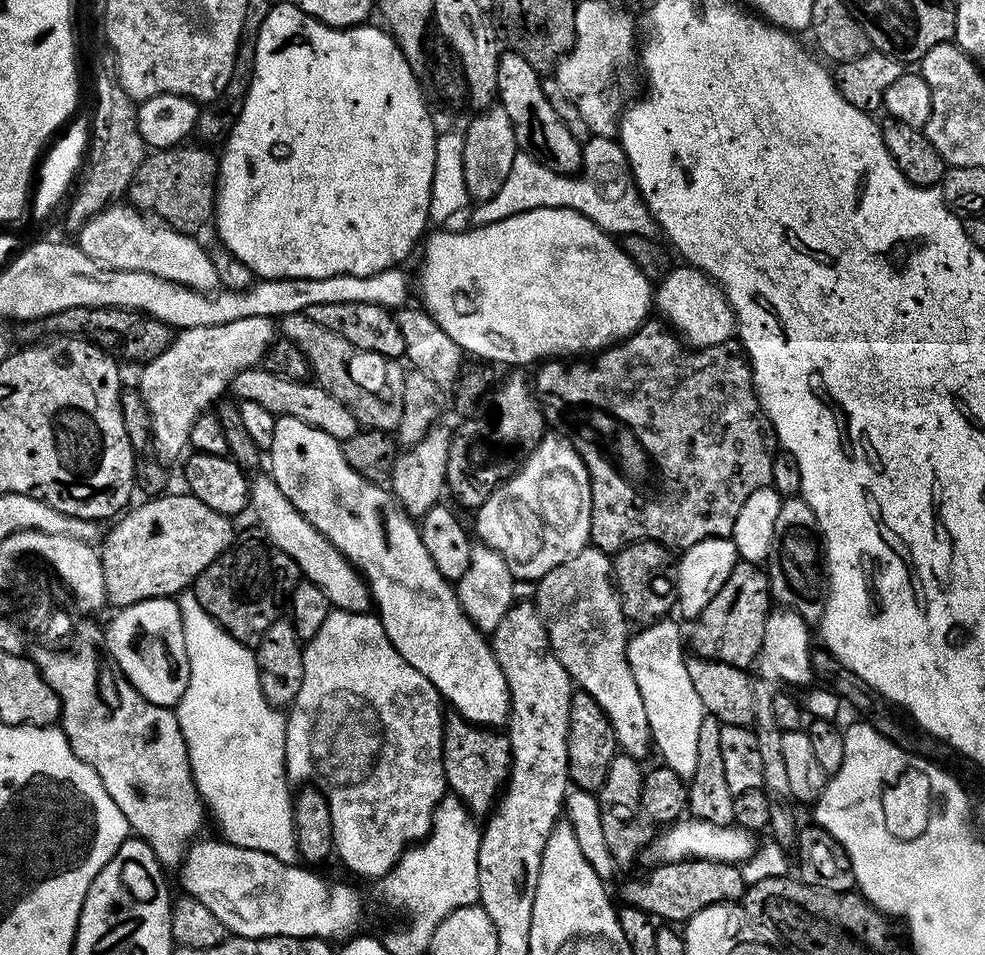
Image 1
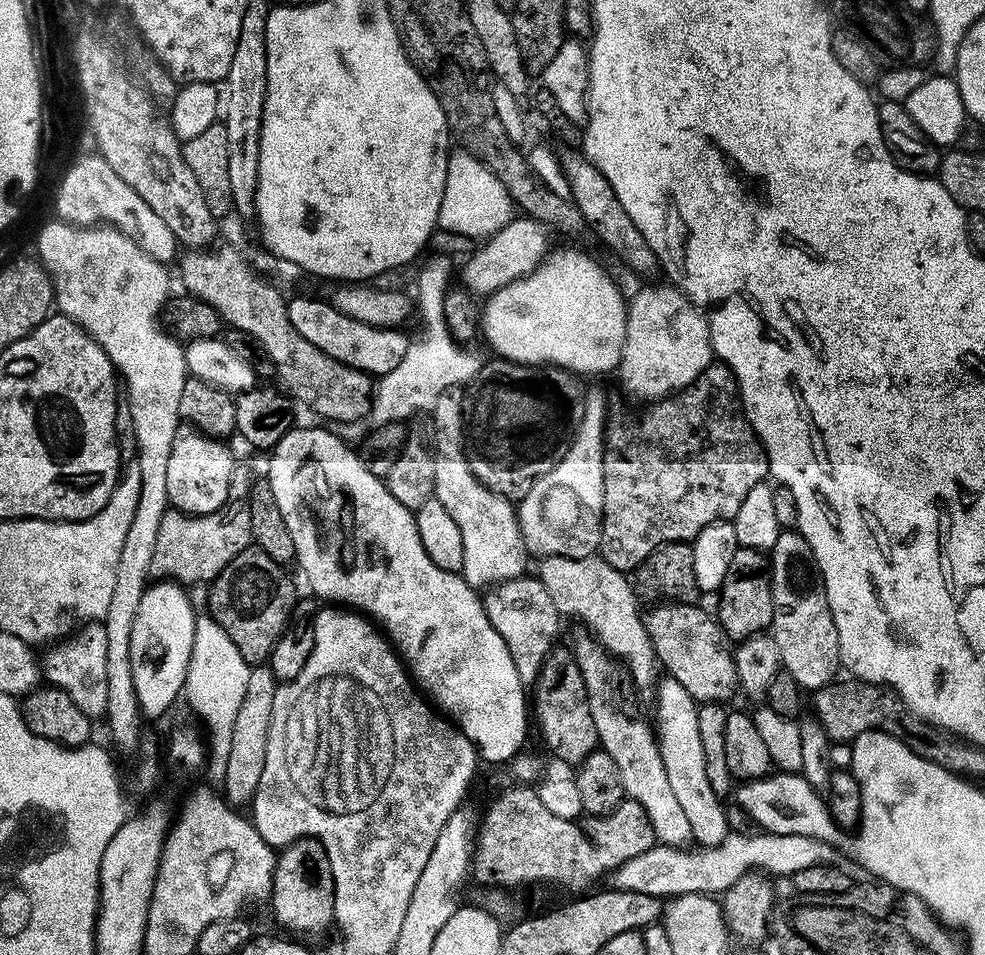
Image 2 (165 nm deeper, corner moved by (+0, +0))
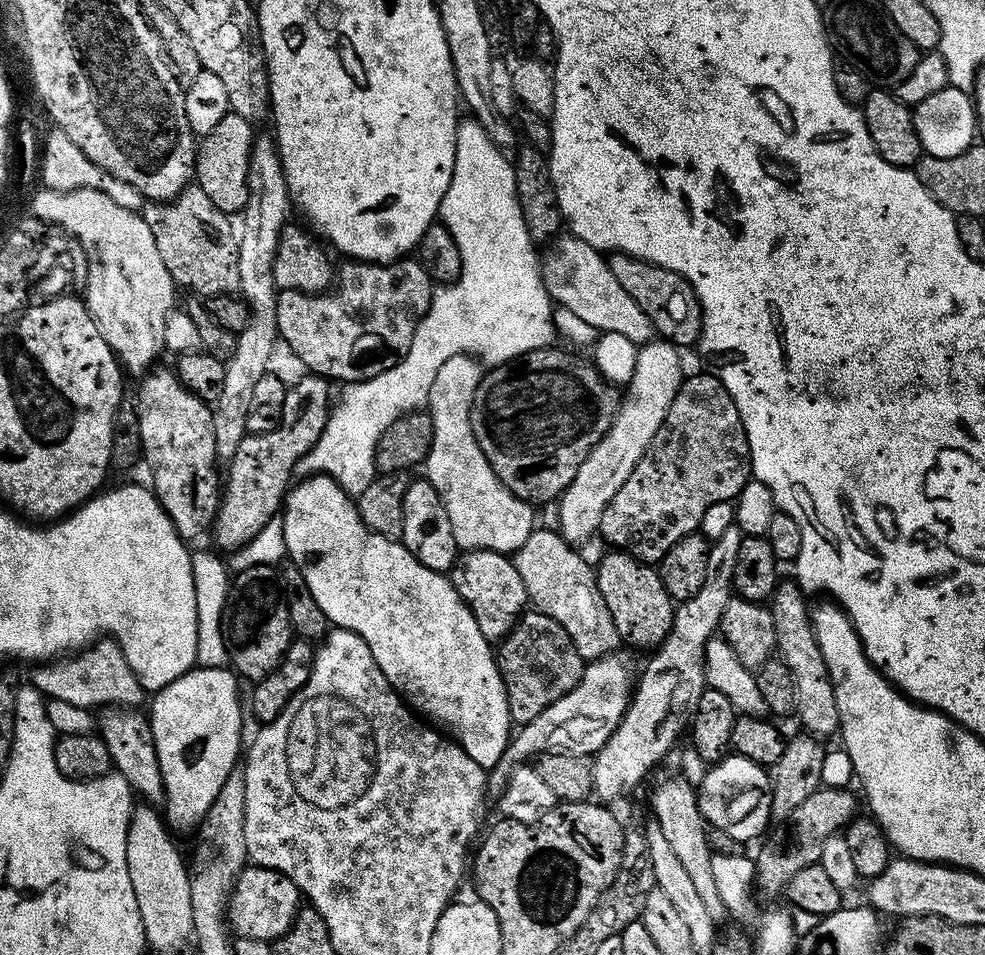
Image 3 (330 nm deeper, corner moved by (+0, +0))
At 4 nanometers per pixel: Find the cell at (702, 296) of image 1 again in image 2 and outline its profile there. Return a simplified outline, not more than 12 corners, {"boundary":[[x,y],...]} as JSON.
{"boundary":[[679,288],[628,304],[618,376],[655,402],[714,360],[707,315]]}

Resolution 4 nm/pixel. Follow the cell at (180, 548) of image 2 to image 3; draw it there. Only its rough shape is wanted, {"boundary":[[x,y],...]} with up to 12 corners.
{"boundary":[[325,377],[288,388],[278,426],[227,461],[216,544],[277,519],[328,421]]}

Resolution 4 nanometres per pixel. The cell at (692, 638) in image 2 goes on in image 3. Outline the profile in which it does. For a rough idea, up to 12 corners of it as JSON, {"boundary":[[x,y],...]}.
{"boundary":[[608,550],[595,570],[621,641],[647,650],[674,601],[651,563]]}

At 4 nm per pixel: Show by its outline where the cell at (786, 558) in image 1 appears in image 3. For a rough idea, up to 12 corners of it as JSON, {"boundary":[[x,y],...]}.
{"boundary":[[795,579],[770,597],[776,652],[794,678],[795,719],[840,726],[832,679]]}

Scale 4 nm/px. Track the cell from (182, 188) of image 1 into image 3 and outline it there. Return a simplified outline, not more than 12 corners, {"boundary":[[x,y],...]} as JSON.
{"boundary":[[229,111],[199,141],[195,183],[229,214],[247,205],[253,121]]}

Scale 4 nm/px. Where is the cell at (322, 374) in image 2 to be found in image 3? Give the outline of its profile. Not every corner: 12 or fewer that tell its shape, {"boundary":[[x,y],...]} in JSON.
{"boundary":[[193,182],[142,209],[173,285],[239,289],[229,213]]}

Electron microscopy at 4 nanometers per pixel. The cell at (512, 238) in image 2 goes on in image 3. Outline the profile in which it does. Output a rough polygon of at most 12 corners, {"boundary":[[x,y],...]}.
{"boundary":[[571,234],[542,256],[548,295],[597,333],[653,339],[605,253]]}

